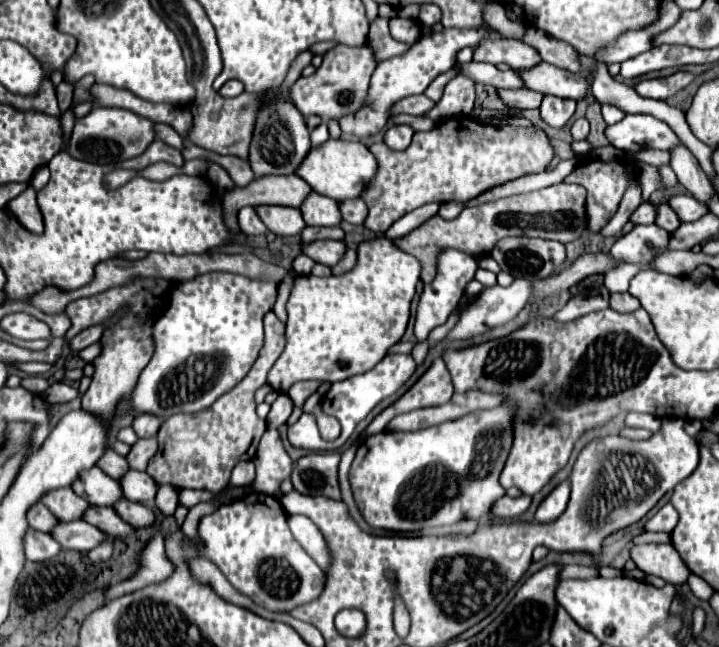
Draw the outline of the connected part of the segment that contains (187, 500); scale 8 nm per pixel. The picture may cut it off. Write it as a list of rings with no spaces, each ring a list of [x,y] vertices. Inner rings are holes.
[[[184,489],[184,491],[178,491],[178,505],[186,507],[186,509],[192,509],[194,505],[198,505],[202,501],[210,501],[214,497],[216,495],[212,495],[208,491],[188,491],[188,489]]]

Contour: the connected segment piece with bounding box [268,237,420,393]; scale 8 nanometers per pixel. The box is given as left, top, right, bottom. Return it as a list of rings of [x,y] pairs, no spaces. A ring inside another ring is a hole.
[[[370,239],[358,245],[358,263],[352,271],[344,275],[330,275],[330,277],[312,277],[302,275],[296,277],[296,283],[292,287],[290,299],[288,299],[288,323],[286,323],[286,349],[274,363],[274,367],[268,373],[268,383],[280,391],[286,393],[296,381],[344,381],[348,377],[366,373],[372,369],[386,351],[398,343],[406,331],[408,317],[410,317],[410,303],[416,293],[416,283],[420,279],[420,263],[396,249],[396,245],[390,239]]]

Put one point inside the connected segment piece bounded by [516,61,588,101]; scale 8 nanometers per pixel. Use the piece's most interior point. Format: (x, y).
(544, 78)

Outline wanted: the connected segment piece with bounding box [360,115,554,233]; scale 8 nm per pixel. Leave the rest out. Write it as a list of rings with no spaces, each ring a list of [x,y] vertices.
[[[456,115],[438,121],[430,131],[414,133],[408,149],[392,151],[384,143],[370,147],[378,171],[362,191],[368,205],[364,227],[384,233],[394,221],[426,203],[468,201],[512,179],[542,173],[554,159],[554,147],[540,127],[496,127],[472,115]]]

